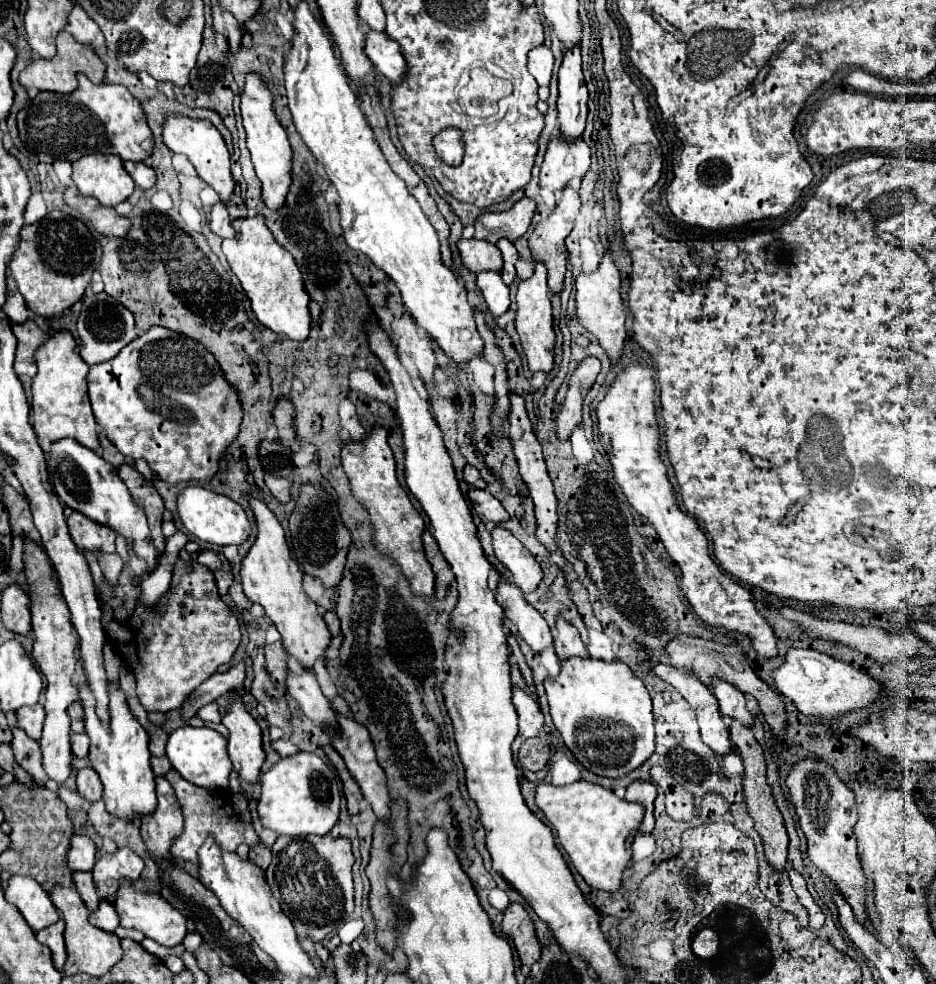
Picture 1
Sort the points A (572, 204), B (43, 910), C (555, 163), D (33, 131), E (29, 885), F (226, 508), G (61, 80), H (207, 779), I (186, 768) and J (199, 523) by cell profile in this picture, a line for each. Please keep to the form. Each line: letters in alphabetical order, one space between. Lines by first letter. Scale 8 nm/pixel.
A
B E
C
D
F J
G
H I

